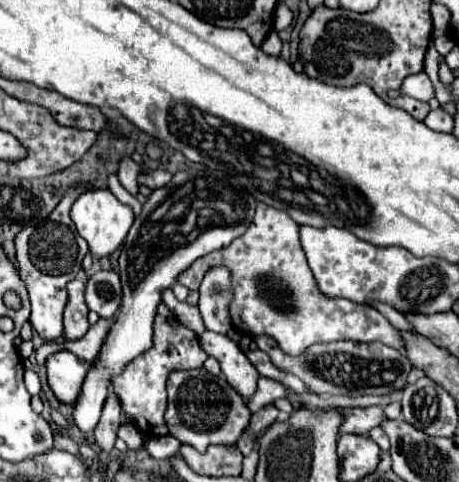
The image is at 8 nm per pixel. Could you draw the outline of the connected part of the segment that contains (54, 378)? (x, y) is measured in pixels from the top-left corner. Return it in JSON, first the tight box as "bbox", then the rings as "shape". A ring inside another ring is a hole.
{"bbox":[46,350,90,404],"shape":[[[68,350],[54,352],[46,358],[48,384],[60,402],[74,404],[74,396],[78,396],[88,368],[90,366],[84,360]]]}

